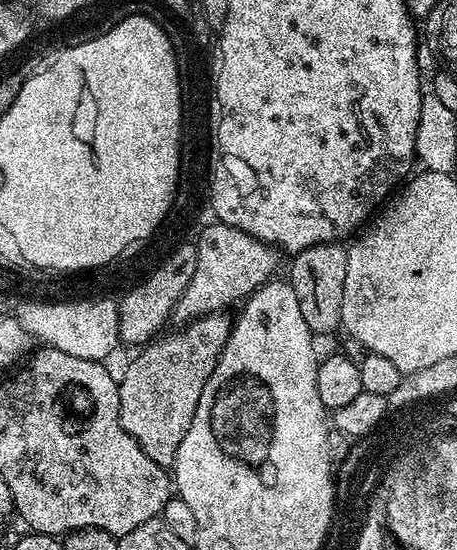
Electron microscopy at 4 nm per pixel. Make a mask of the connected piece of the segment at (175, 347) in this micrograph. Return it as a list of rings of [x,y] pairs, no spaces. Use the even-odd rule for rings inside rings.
[[[224,312],[201,316],[183,330],[172,330],[176,332],[143,345],[129,362],[124,377],[119,377],[118,414],[122,426],[126,434],[142,446],[146,458],[154,458],[158,466],[171,469],[175,465],[178,446],[182,446],[182,438],[186,438],[190,422],[194,422],[198,398],[202,398],[202,390],[214,374],[214,366],[218,366],[233,323],[233,317]]]

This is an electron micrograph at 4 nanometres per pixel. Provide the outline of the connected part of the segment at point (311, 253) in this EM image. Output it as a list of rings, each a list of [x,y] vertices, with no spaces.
[[[340,242],[315,244],[291,257],[292,269],[289,270],[287,279],[298,297],[302,318],[306,318],[306,326],[310,326],[313,334],[336,332],[341,327],[342,290],[346,286],[347,257],[347,247]]]

